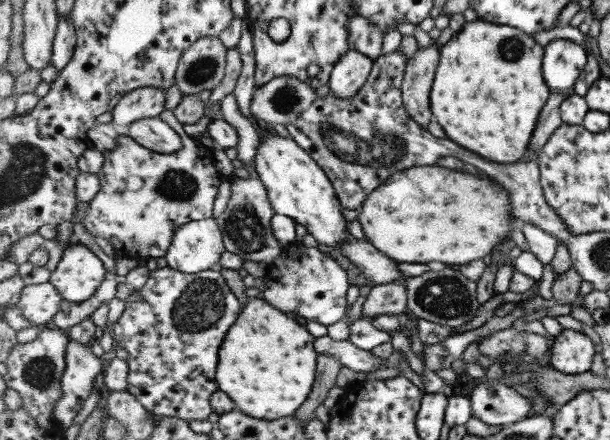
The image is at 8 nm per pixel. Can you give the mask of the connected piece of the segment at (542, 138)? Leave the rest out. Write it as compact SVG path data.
M552 94L550 100L547 101L547 105L543 108L541 112L541 117L539 118L539 124L537 124L537 130L533 134L533 140L529 146L528 154L534 153L535 155L540 155L543 148L549 142L553 132L563 126L561 106L562 102L571 95L559 95Z

